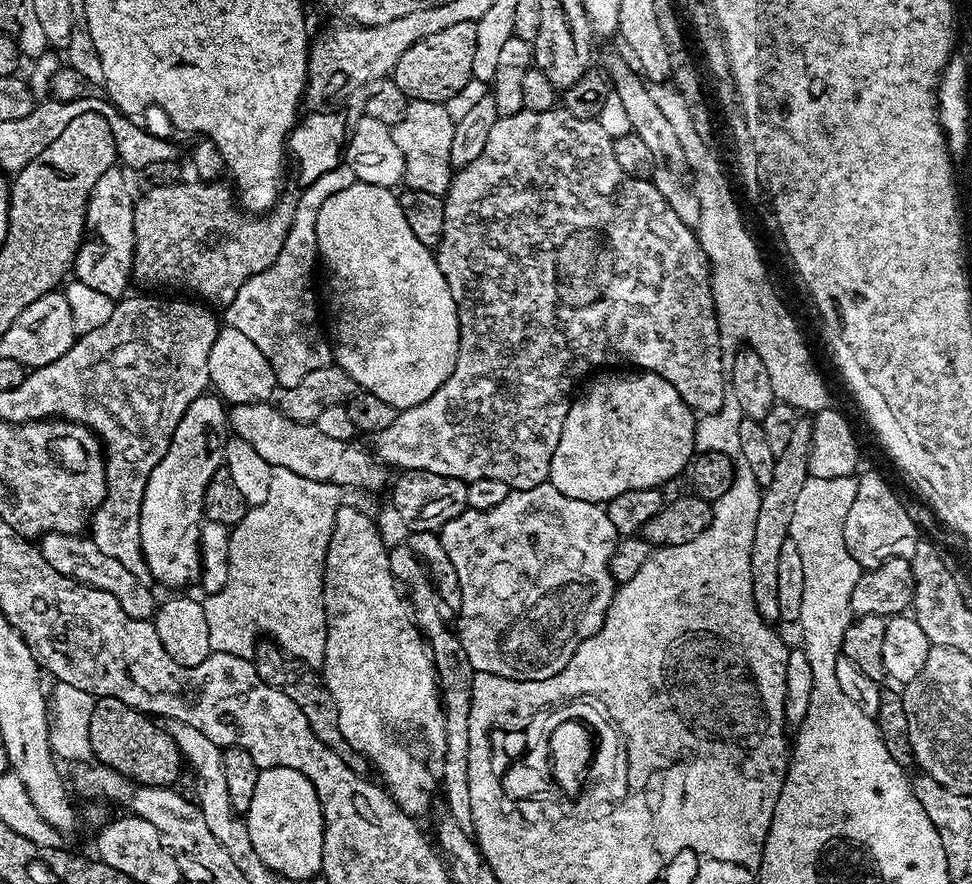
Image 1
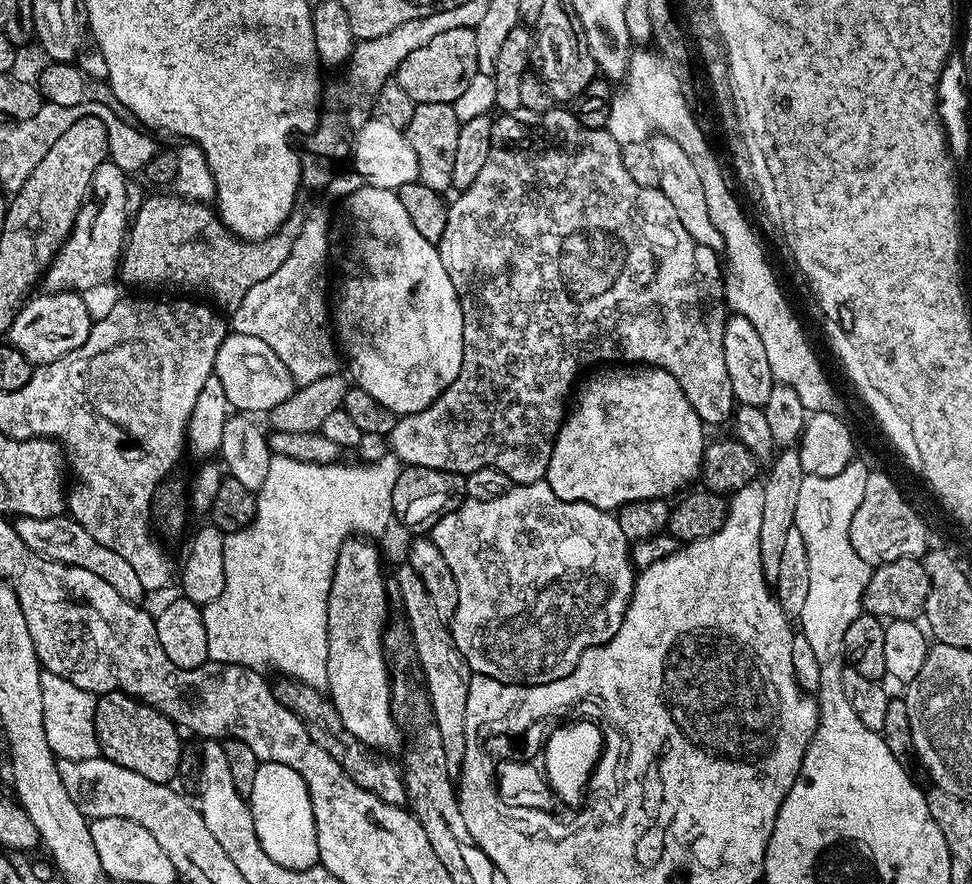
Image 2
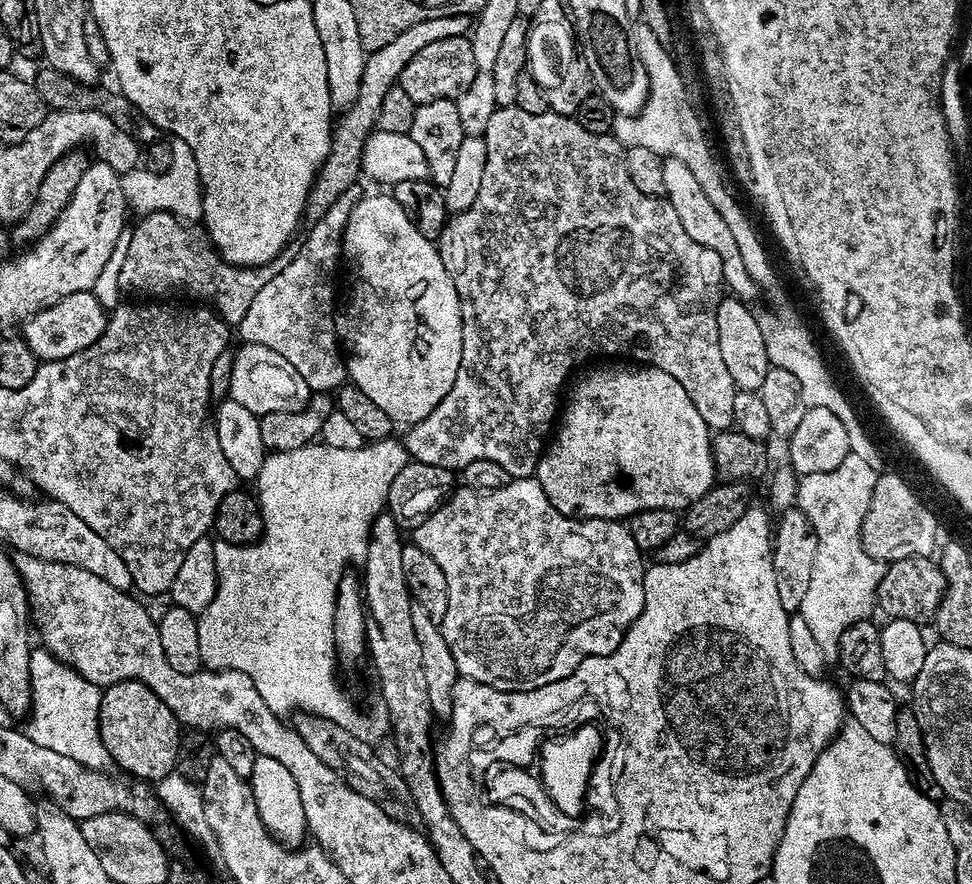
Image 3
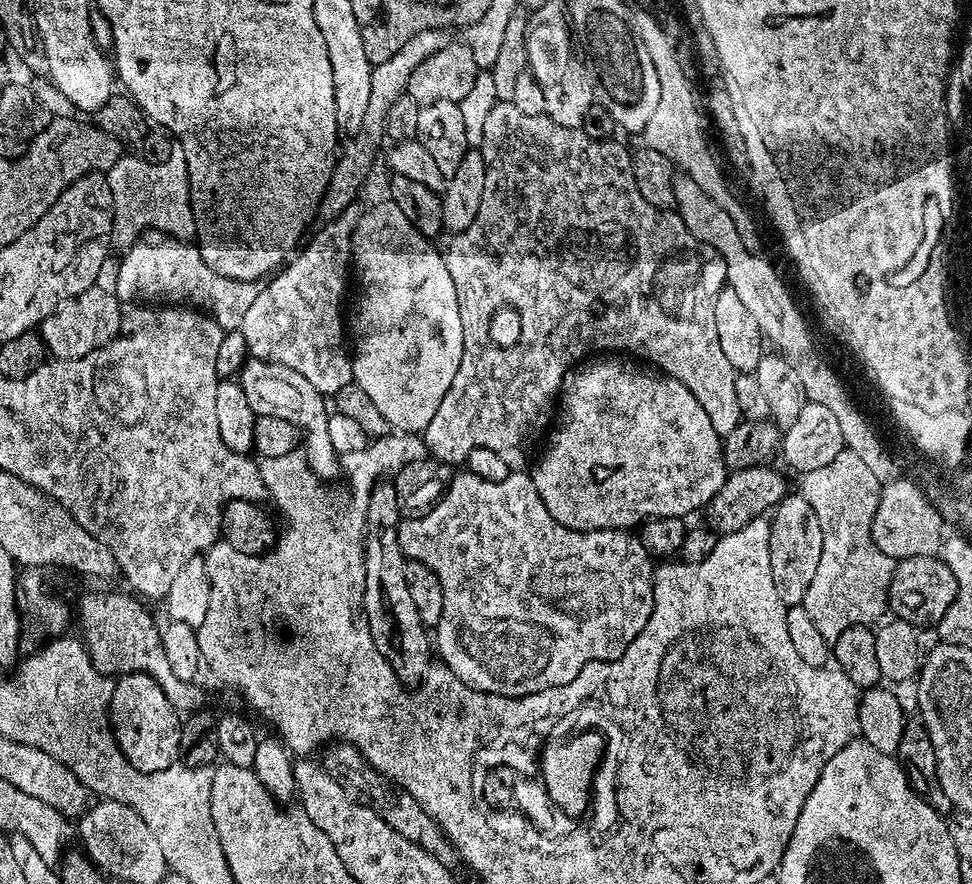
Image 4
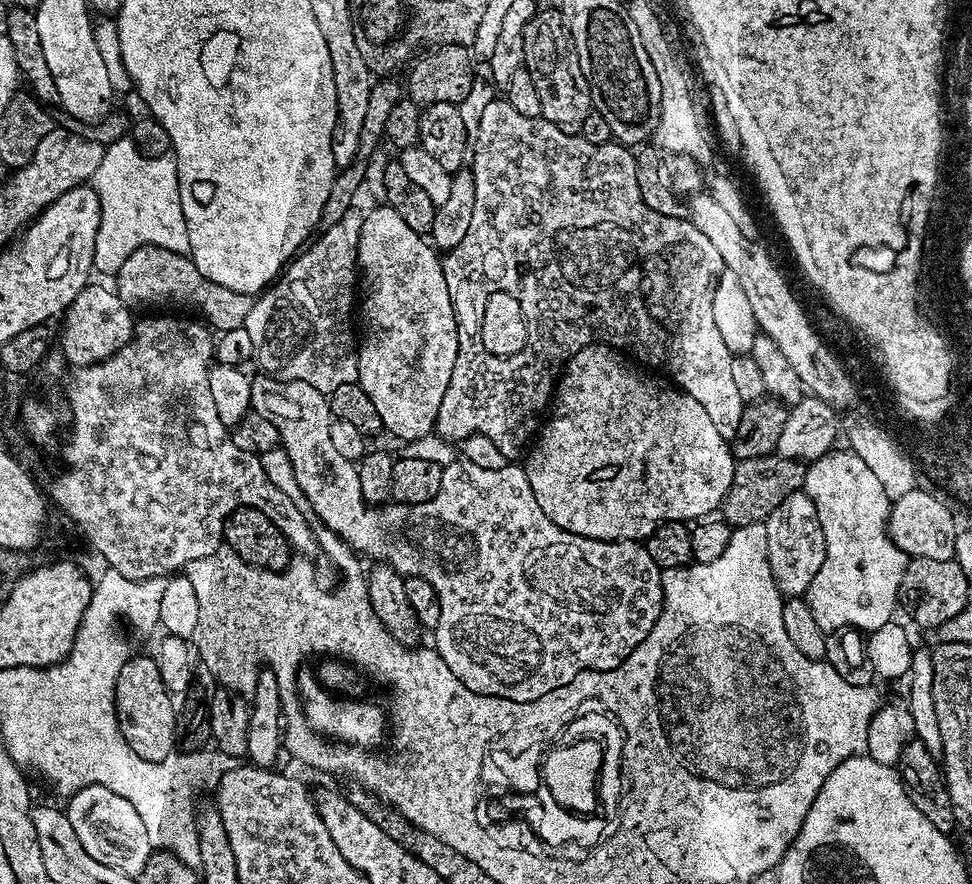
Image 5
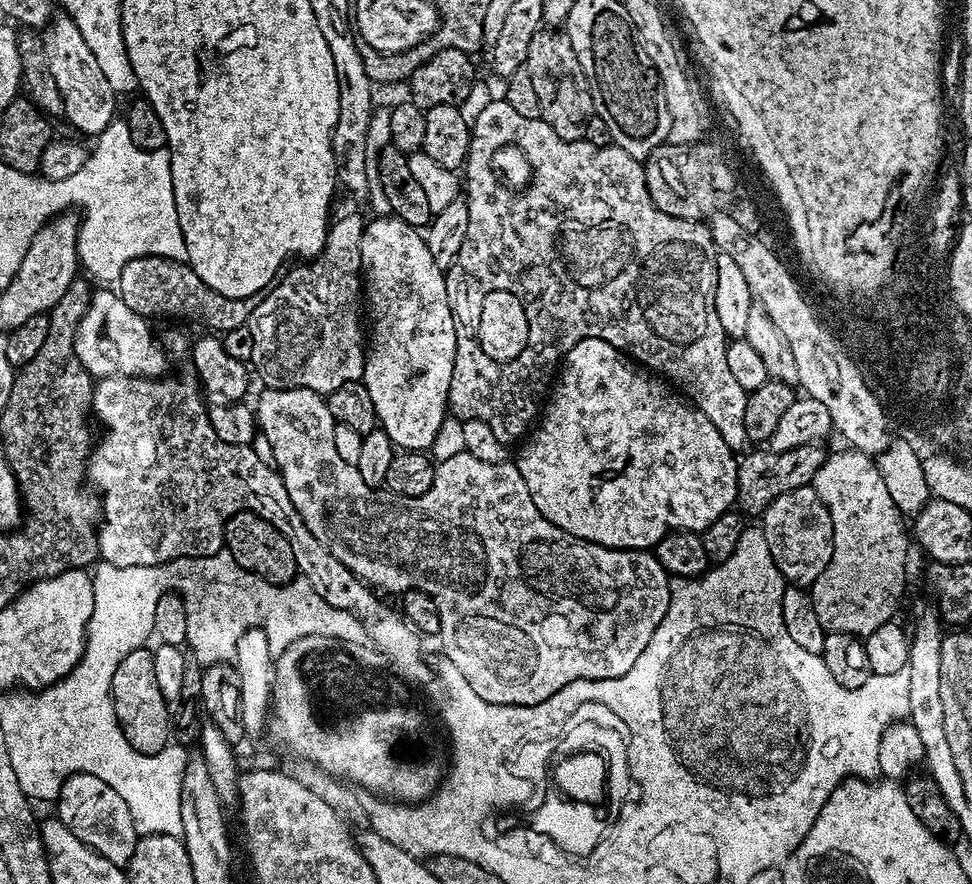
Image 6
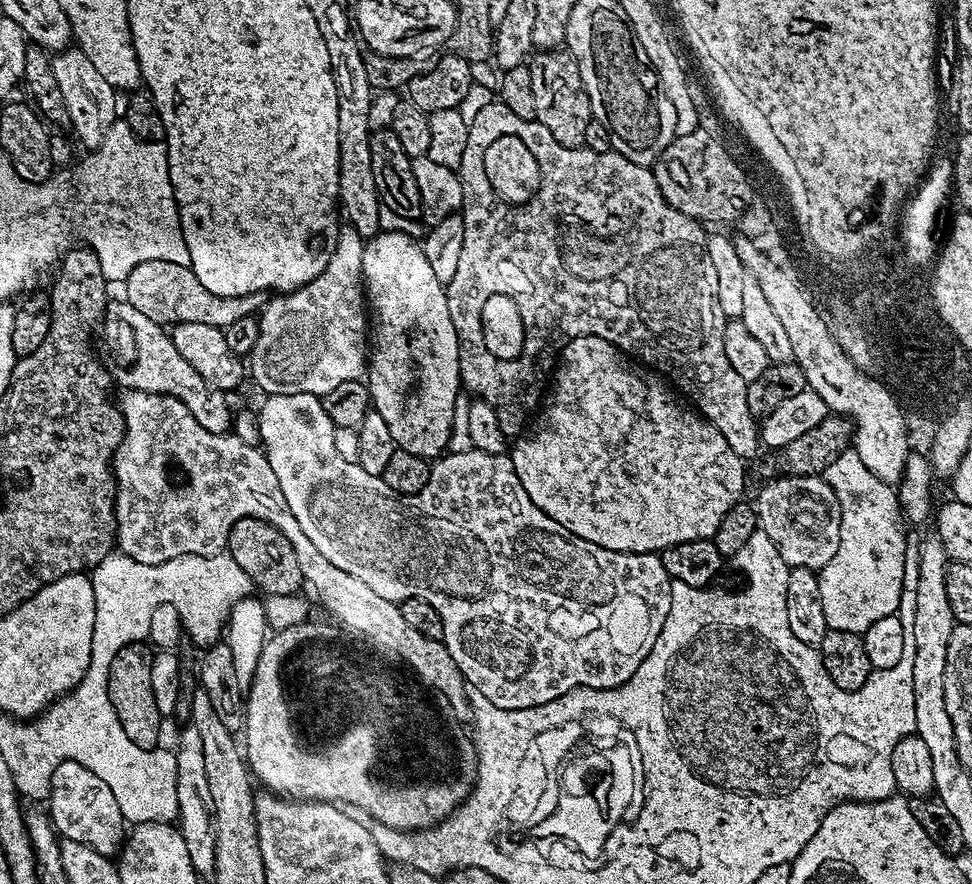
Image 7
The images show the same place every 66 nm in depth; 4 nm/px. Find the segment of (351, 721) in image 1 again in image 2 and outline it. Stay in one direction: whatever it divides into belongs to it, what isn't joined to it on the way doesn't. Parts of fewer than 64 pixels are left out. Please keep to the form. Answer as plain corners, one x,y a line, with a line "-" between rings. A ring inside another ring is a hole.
350,538
338,550
328,595
328,687
327,695
342,718
342,726
354,734
365,746
392,754
402,744
402,733
392,716
392,681
390,669
384,661
384,648
380,645
380,631
388,616
388,592
384,589
384,576
380,573
382,552
371,539

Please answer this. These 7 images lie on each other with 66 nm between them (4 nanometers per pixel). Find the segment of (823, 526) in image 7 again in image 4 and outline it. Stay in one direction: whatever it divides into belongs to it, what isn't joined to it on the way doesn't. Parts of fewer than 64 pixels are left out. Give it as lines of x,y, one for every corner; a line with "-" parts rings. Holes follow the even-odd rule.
785,496
770,516
770,574
774,577
778,598
782,598
785,606
803,605
806,590
810,590
810,582
814,582
821,558
822,526
818,522
818,514
814,514
804,496

